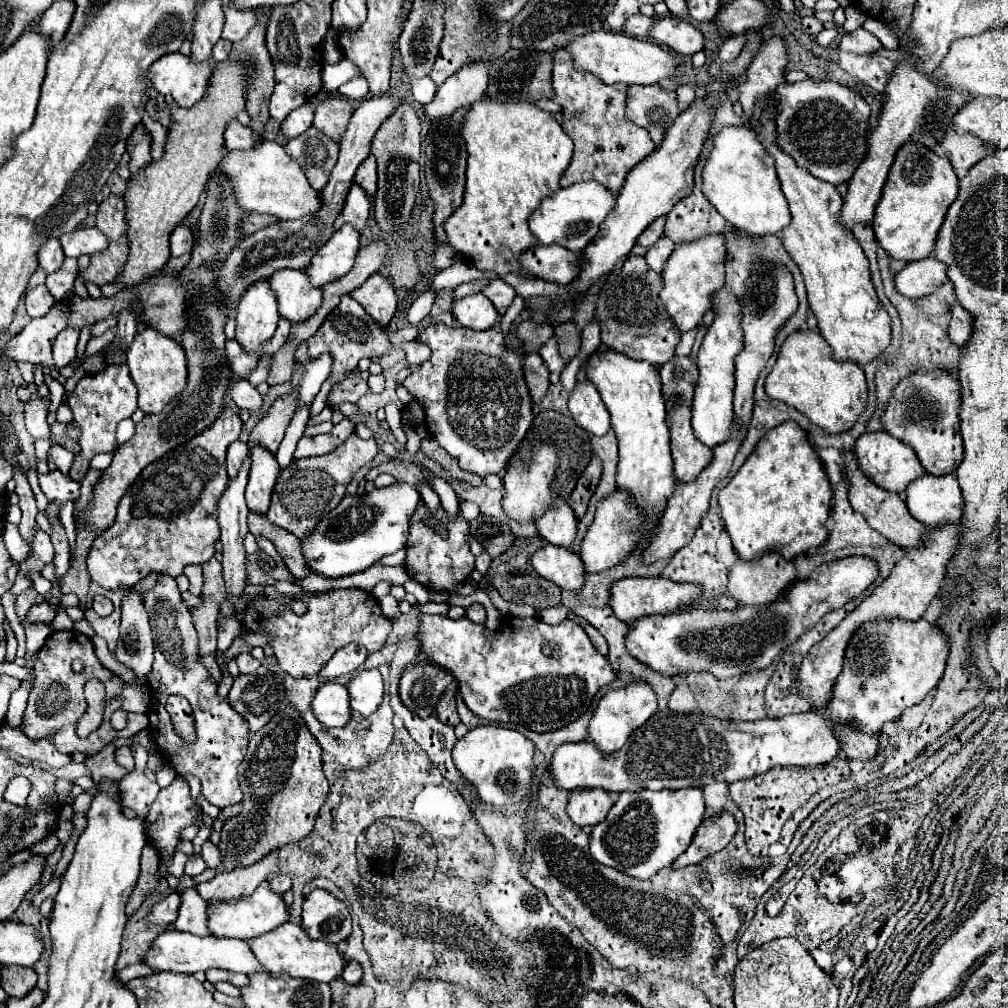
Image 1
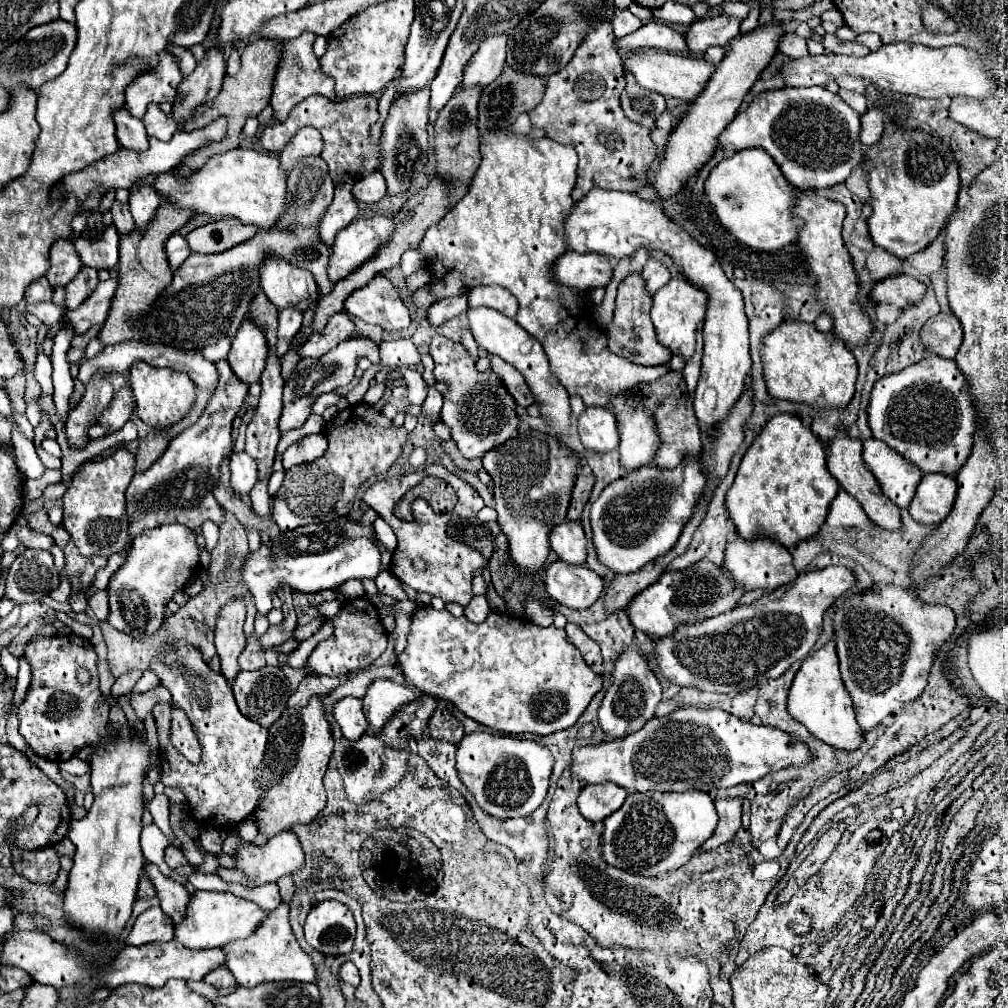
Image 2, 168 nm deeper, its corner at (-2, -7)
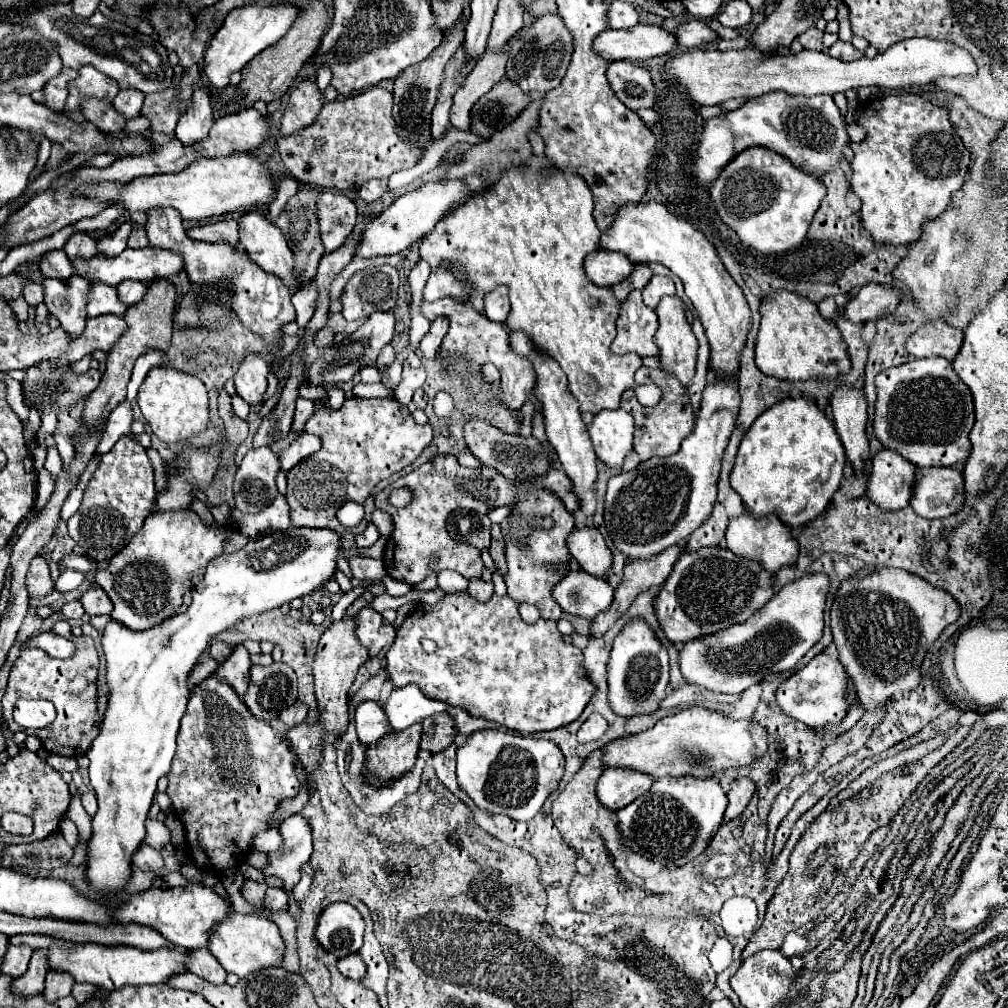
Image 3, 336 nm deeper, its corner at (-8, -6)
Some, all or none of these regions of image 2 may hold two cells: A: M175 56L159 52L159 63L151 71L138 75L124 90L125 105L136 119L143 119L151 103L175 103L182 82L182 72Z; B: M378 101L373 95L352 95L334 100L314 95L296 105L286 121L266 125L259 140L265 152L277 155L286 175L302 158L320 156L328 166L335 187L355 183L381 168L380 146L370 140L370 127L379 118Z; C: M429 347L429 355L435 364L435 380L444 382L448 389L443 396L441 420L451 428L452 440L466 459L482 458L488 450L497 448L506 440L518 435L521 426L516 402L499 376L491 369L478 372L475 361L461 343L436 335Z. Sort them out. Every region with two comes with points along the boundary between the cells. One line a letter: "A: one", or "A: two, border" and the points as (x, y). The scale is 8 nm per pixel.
A: one
B: two, border (277, 155), (288, 141), (305, 125), (313, 127), (321, 136), (323, 143), (320, 155)
C: one

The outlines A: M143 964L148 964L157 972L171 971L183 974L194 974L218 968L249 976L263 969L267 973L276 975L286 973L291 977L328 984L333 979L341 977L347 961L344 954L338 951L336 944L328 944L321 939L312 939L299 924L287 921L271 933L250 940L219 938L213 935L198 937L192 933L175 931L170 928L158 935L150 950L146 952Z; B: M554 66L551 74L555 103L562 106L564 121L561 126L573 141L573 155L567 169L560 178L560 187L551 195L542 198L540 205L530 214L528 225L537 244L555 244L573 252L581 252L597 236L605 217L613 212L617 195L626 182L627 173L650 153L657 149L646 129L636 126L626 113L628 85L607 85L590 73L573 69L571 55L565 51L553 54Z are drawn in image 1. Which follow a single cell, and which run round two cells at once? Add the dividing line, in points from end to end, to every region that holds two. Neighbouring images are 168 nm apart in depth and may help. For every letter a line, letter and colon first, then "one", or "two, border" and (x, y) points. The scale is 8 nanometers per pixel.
A: two, border (248, 940), (247, 942), (252, 949), (253, 955), (262, 968)
B: two, border (560, 186), (568, 186), (582, 180), (596, 180), (616, 196)

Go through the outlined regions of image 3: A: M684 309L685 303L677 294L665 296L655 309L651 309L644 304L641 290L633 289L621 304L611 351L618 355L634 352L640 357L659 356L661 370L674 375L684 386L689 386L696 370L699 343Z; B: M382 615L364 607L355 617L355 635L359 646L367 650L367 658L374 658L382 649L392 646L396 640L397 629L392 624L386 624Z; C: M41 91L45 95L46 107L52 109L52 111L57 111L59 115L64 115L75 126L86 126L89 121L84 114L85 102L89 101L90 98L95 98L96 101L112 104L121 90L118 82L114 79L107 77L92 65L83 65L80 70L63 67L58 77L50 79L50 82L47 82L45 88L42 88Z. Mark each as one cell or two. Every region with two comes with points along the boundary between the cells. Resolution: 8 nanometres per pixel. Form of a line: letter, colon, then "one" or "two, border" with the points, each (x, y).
A: two, border (655, 309), (654, 312), (658, 326), (654, 333), (653, 341), (659, 349), (659, 355)
B: one
C: two, border (77, 70), (76, 76), (67, 86), (68, 93), (62, 107), (57, 111)

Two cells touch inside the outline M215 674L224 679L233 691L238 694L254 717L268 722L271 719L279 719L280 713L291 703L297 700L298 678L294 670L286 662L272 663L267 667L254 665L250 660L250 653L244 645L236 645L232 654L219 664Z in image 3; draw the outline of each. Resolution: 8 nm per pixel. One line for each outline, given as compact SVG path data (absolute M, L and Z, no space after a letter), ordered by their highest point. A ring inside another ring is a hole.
M236 645L232 654L219 664L215 674L224 679L241 698L249 685L249 672L252 666L250 653L244 645Z
M286 662L267 667L252 664L249 685L241 698L254 717L268 722L279 719L280 713L297 700L298 678Z

